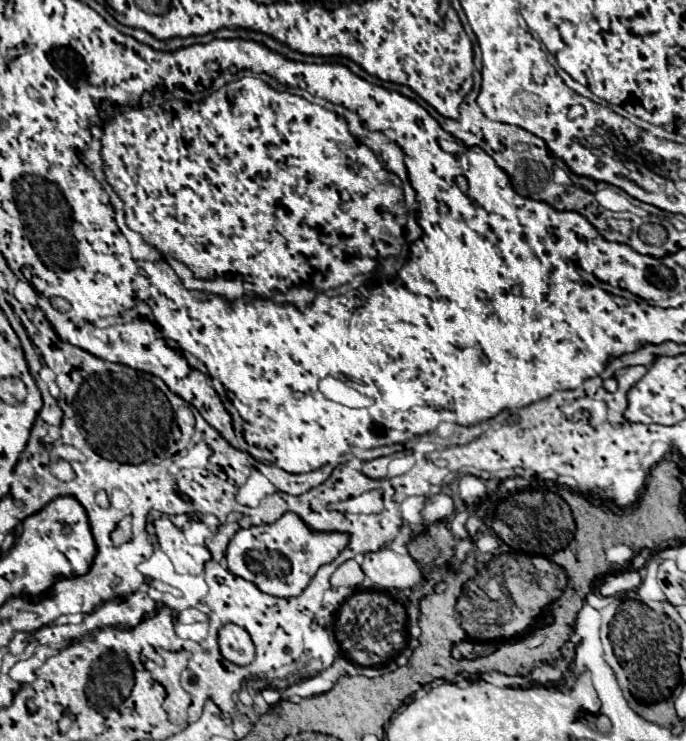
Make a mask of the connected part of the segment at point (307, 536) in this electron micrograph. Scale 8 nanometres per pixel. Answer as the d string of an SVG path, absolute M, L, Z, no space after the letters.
M286 512L274 524L250 526L236 532L226 550L228 570L254 582L262 592L272 596L298 596L324 564L330 564L348 544L350 536L346 532L318 532L310 530L306 522L294 514Z

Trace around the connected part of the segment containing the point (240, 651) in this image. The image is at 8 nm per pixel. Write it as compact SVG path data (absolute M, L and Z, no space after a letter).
M226 624L218 632L218 642L222 656L228 662L238 666L248 666L254 660L254 642L244 628L236 624Z

